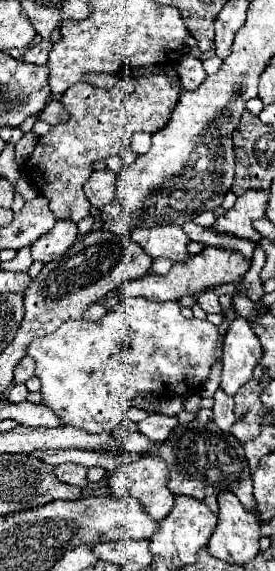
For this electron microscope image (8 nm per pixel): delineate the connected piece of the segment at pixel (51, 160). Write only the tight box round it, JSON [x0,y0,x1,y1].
[29,74,179,222]

